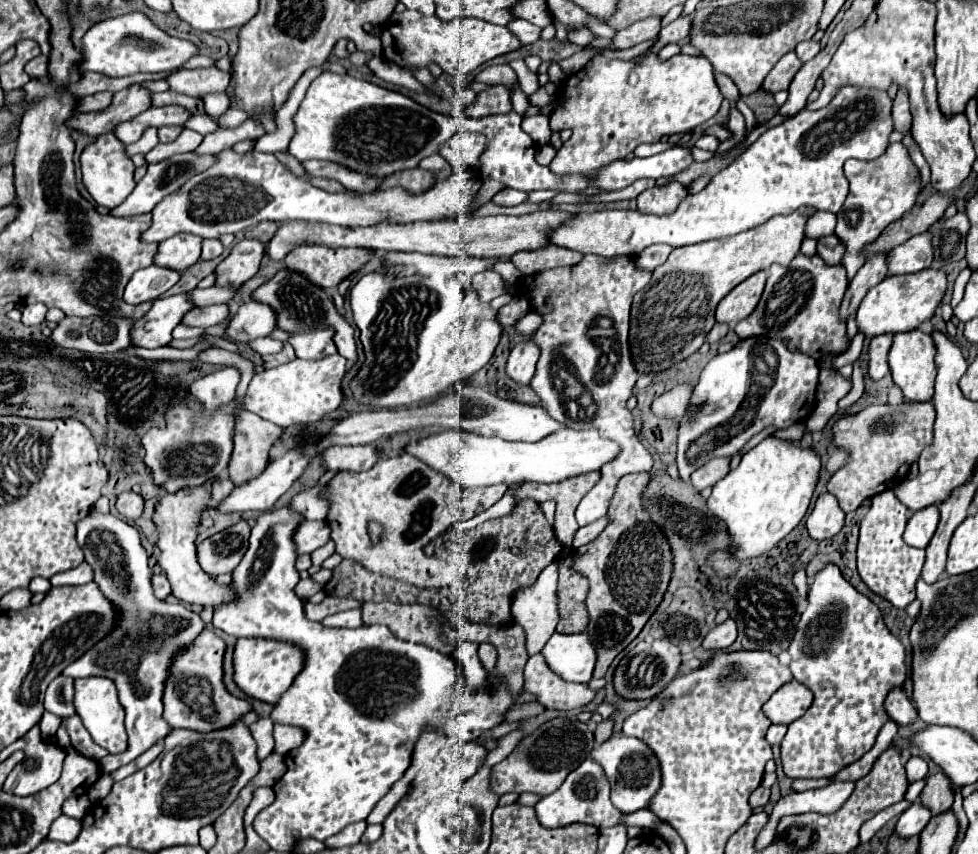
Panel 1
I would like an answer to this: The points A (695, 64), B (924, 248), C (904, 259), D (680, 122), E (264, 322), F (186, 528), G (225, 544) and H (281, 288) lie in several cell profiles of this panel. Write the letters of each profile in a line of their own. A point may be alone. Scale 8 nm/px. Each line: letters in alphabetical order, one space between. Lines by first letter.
A D
B C
E
F
G
H

